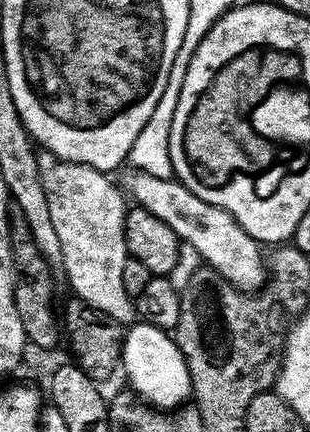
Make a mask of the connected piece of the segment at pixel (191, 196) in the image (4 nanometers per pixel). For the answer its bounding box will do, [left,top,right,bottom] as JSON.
[128,173,267,291]

